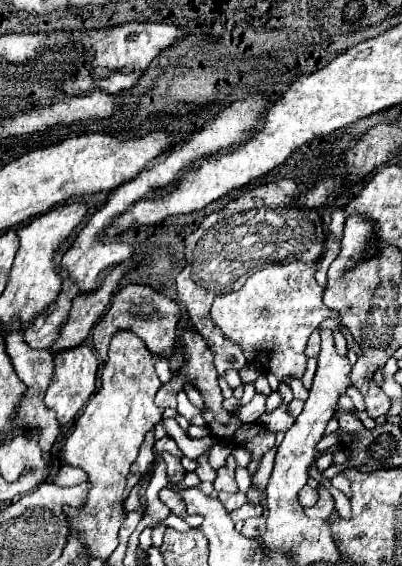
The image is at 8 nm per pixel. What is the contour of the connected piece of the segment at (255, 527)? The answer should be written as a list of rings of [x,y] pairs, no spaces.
[[[259,516],[259,518],[245,520],[245,526],[243,526],[241,534],[247,536],[247,538],[255,538],[255,536],[261,536],[263,530],[265,530],[265,516]]]

